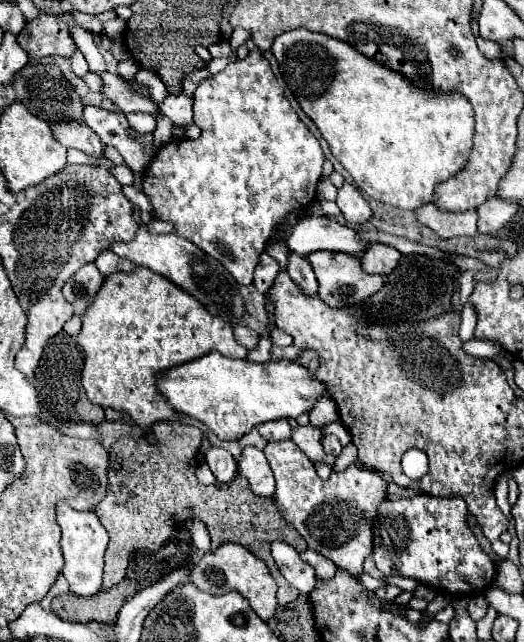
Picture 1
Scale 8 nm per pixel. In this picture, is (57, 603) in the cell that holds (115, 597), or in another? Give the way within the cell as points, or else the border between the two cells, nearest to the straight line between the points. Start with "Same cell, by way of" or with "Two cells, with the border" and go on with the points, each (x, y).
Same cell, by way of (65, 601)

